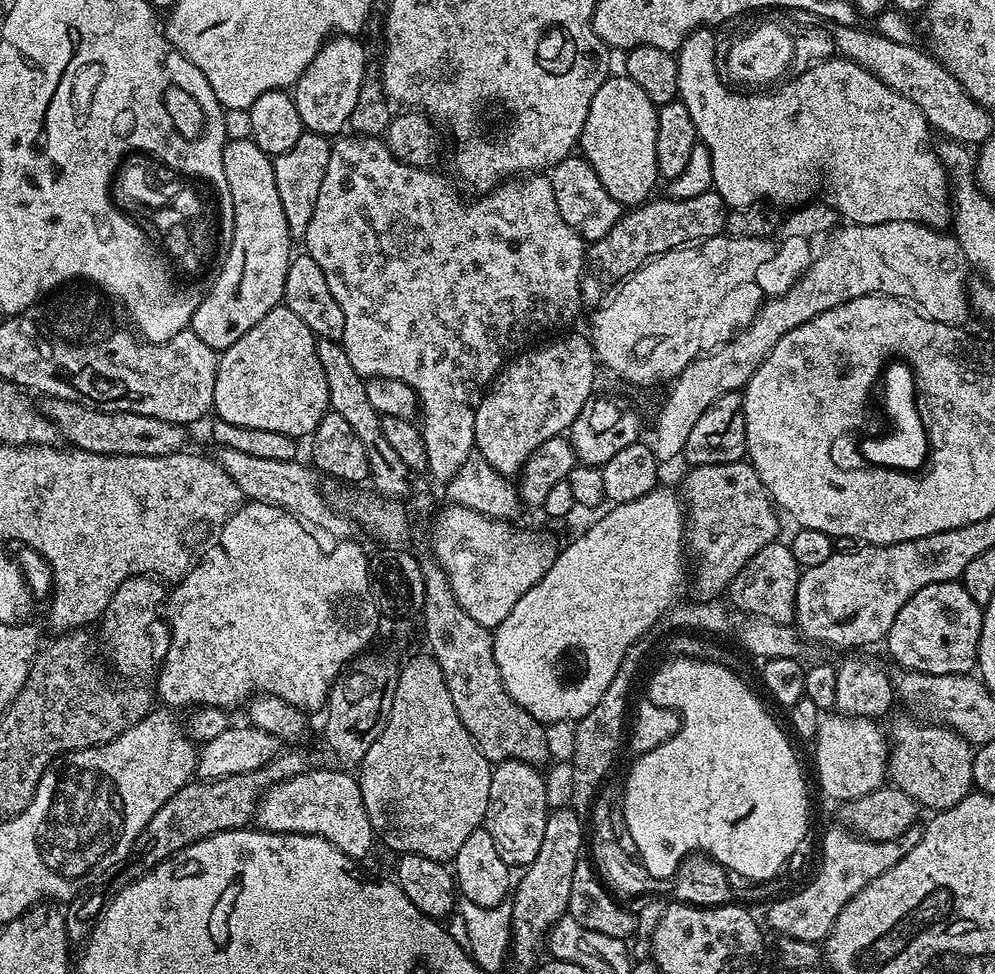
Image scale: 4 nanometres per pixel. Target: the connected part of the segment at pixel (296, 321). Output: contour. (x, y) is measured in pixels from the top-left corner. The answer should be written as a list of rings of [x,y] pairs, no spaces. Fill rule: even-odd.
[[[278,306],[258,322],[258,326],[250,326],[238,342],[219,353],[214,382],[214,398],[212,406],[215,415],[226,422],[234,422],[234,426],[250,426],[254,430],[278,430],[278,434],[286,434],[293,438],[311,437],[312,431],[322,422],[328,411],[328,387],[326,374],[322,374],[322,362],[318,362],[316,341],[318,337],[312,333],[310,326],[294,314],[287,306]]]

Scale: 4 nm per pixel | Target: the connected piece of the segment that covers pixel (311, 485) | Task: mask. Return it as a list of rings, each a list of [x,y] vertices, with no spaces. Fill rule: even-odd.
[[[220,448],[218,459],[226,474],[234,478],[238,490],[242,490],[249,501],[257,500],[263,504],[278,506],[305,525],[321,533],[329,532],[329,537],[332,538],[348,538],[353,535],[353,521],[345,513],[344,517],[328,505],[327,498],[320,493],[321,477],[307,463],[304,465],[296,460],[277,462],[275,458],[250,458],[250,454],[242,454],[239,450],[229,448]]]

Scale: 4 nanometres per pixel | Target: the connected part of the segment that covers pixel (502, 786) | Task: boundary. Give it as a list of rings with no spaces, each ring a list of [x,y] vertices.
[[[501,760],[493,767],[490,778],[490,802],[482,827],[494,838],[494,850],[510,866],[527,866],[538,858],[542,833],[550,809],[546,802],[544,772],[521,760]]]

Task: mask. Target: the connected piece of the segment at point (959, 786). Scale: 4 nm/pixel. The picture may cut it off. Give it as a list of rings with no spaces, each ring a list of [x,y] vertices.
[[[900,720],[890,728],[888,776],[895,787],[914,798],[921,809],[932,808],[933,813],[958,806],[962,798],[973,791],[973,745],[963,736],[939,722],[919,724],[916,720]]]

